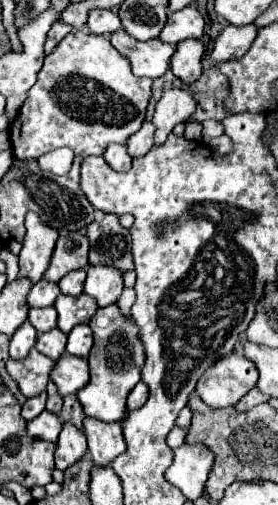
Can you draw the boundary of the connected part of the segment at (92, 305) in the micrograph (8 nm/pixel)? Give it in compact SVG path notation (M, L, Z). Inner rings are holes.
M86 293L78 295L78 297L60 295L56 299L54 307L58 311L58 327L64 333L70 333L80 323L88 323L98 309L96 301L92 297L86 297Z

